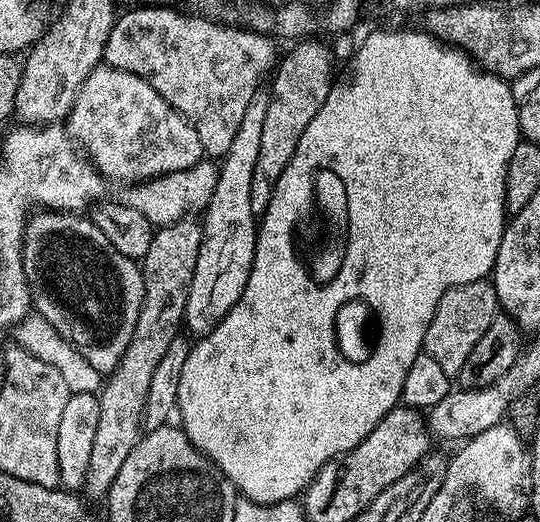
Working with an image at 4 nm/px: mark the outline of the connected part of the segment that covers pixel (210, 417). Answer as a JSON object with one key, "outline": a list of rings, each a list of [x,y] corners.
{"outline":[[[427,31],[420,32],[372,32],[365,40],[359,41],[356,55],[352,57],[347,65],[348,77],[345,80],[337,79],[332,85],[330,94],[326,94],[326,102],[318,114],[310,121],[310,126],[302,134],[302,142],[298,142],[298,150],[294,150],[294,158],[282,170],[282,178],[278,178],[278,186],[270,198],[268,208],[262,213],[262,219],[258,224],[256,234],[256,253],[254,254],[254,266],[250,270],[250,278],[246,282],[246,290],[242,290],[242,298],[218,322],[218,326],[206,336],[199,337],[189,347],[186,366],[182,366],[182,379],[178,381],[178,409],[179,423],[182,425],[184,433],[190,438],[190,442],[197,450],[204,453],[216,469],[236,487],[237,493],[243,499],[252,500],[260,504],[281,503],[283,500],[291,500],[299,497],[304,489],[312,483],[314,477],[320,473],[322,466],[326,466],[331,460],[344,455],[354,446],[358,446],[386,418],[390,409],[397,407],[401,403],[406,386],[406,373],[410,371],[410,366],[414,363],[414,358],[424,346],[424,335],[430,326],[430,318],[434,318],[434,310],[438,310],[438,302],[442,302],[442,294],[446,294],[448,288],[453,288],[466,282],[478,282],[485,279],[491,273],[494,262],[498,258],[498,246],[502,242],[502,234],[506,223],[506,170],[510,162],[510,154],[522,143],[520,134],[520,110],[518,107],[518,96],[512,93],[513,85],[502,76],[493,76],[491,72],[481,70],[474,63],[472,57],[461,52],[459,48],[452,47],[436,39],[435,36],[428,35]]]}

